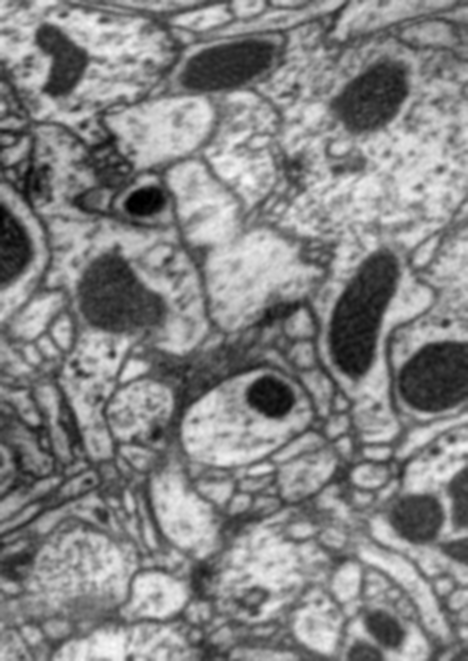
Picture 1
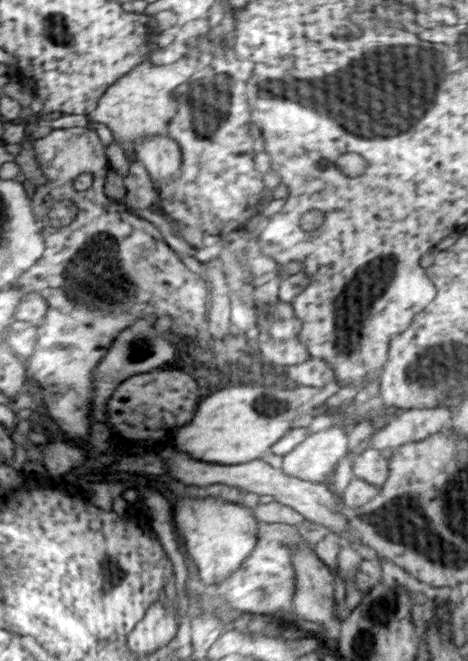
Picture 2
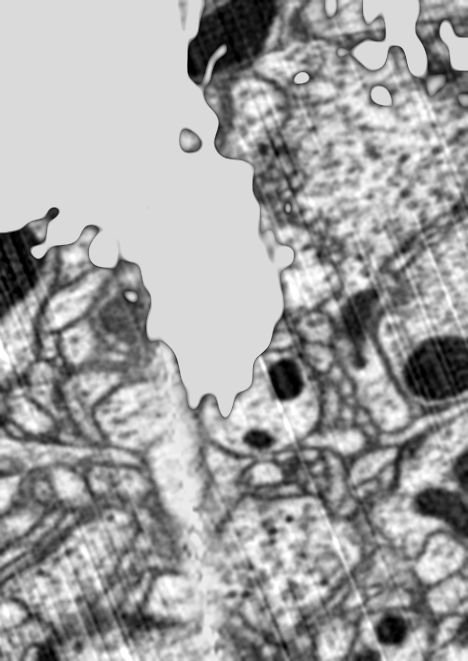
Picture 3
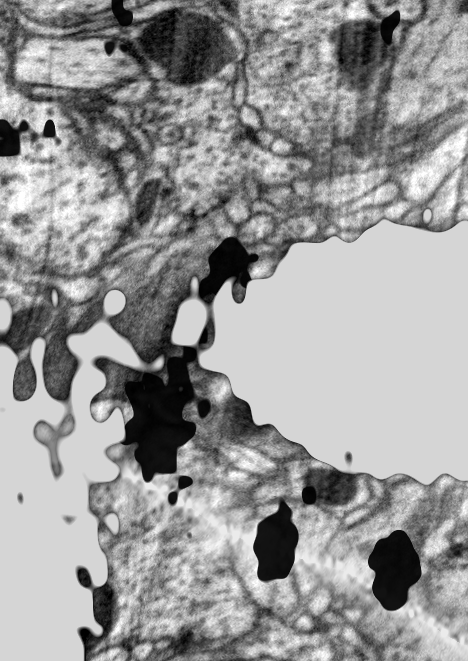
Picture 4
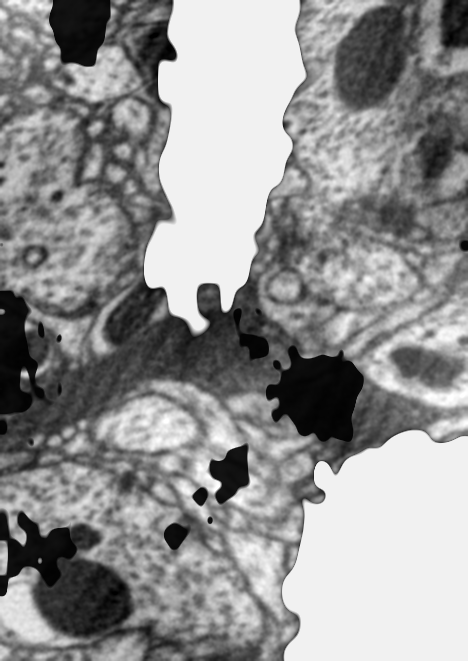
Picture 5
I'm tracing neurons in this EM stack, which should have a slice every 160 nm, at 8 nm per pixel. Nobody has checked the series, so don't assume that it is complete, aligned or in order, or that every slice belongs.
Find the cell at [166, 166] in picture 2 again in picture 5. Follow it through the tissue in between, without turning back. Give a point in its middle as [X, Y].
[134, 117]

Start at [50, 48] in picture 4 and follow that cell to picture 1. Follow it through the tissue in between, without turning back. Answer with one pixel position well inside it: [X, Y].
[154, 133]

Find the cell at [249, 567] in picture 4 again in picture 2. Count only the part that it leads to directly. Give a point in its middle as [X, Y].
[225, 536]

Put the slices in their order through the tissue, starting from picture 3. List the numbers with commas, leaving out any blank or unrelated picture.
3, 1, 2, 5, 4

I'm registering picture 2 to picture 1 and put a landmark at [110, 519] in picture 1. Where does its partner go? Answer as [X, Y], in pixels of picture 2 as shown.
[115, 525]

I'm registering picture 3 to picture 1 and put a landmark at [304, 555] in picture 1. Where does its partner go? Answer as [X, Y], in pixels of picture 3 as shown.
[310, 548]

